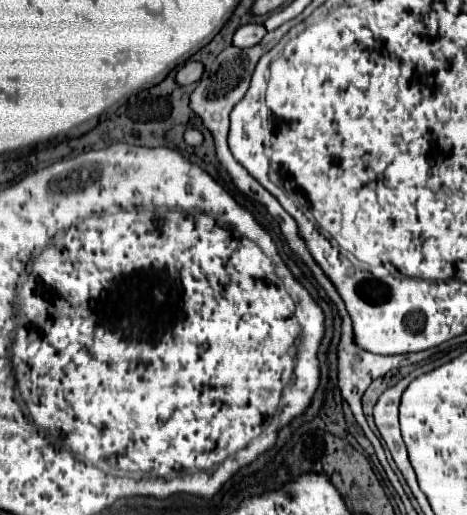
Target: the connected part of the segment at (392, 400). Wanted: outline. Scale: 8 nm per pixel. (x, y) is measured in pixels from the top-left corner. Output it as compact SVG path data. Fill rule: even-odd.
M419 371L407 375L407 377L401 379L397 385L389 387L389 389L379 397L379 401L377 401L375 409L373 409L373 417L375 417L375 423L377 423L379 431L381 431L381 437L385 439L385 443L387 443L391 455L393 455L395 465L397 465L399 471L403 473L403 477L405 477L405 481L407 481L407 485L411 487L413 493L417 493L419 487L417 487L417 479L415 479L413 467L411 467L411 463L409 463L409 459L407 459L407 449L405 449L403 439L401 439L399 413L397 413L397 409L399 409L399 401L401 401L403 391L405 391L407 385L417 377L417 373L419 373Z

